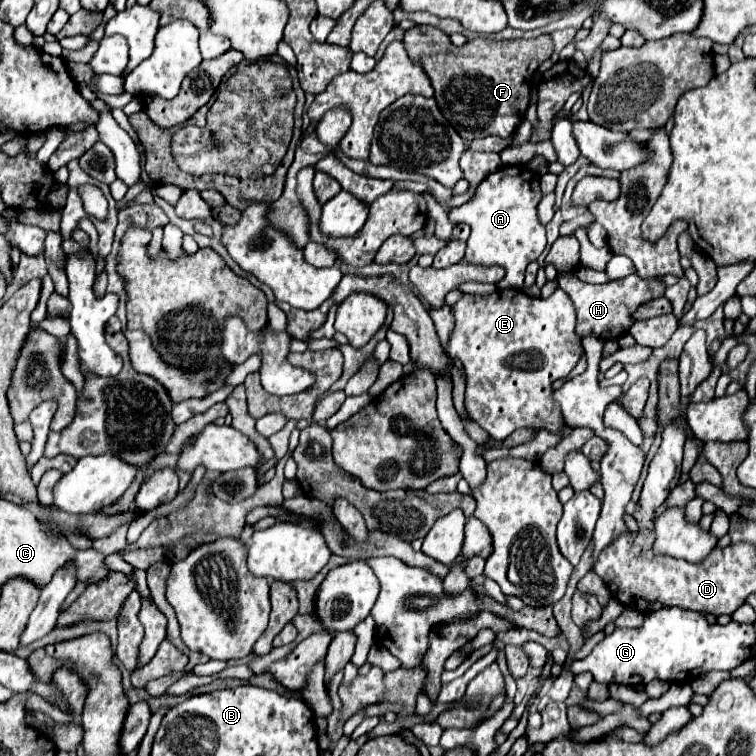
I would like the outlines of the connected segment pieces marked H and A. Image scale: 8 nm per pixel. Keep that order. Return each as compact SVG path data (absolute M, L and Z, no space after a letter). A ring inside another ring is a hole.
M568 271L568 273L558 273L558 285L568 293L568 297L576 305L576 315L578 315L576 335L578 337L596 335L602 341L608 341L608 339L618 341L622 335L626 335L630 331L630 327L636 323L632 319L634 311L642 303L662 297L664 289L666 289L658 279L640 279L636 273L628 275L624 279L614 279L614 281L602 283L602 285L590 285L590 283L580 281L572 271Z
M504 165L482 179L476 195L468 203L454 207L448 213L450 221L462 221L472 227L464 261L486 267L500 265L506 269L506 277L497 284L498 289L522 289L527 266L538 259L546 247L546 231L536 217L538 203L538 173L528 169L526 165Z

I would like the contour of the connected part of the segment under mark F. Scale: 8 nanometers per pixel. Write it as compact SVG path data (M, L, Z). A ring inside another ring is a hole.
M418 27L418 33L404 35L402 43L408 57L422 65L424 73L432 81L434 99L442 109L442 115L452 127L456 127L464 141L486 135L510 137L524 121L524 113L530 103L532 79L538 67L552 55L550 35L510 41L474 37L462 47L456 47L444 31L436 27Z

